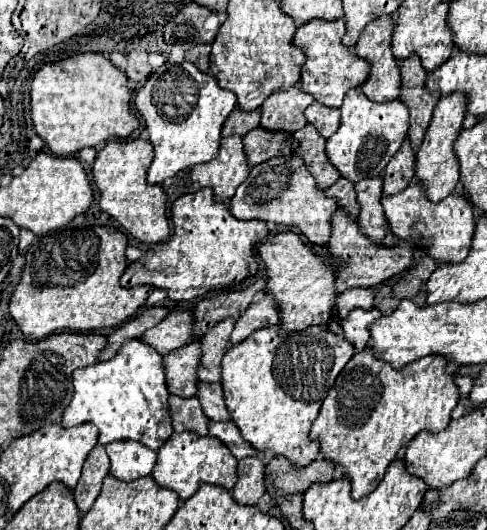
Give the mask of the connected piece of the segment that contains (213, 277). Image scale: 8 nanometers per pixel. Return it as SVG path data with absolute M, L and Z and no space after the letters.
M210 189L186 193L172 203L172 235L166 243L152 245L120 277L122 287L152 285L168 291L172 301L192 301L218 287L232 287L258 273L256 247L268 237L266 223L234 219L224 203L214 201Z

